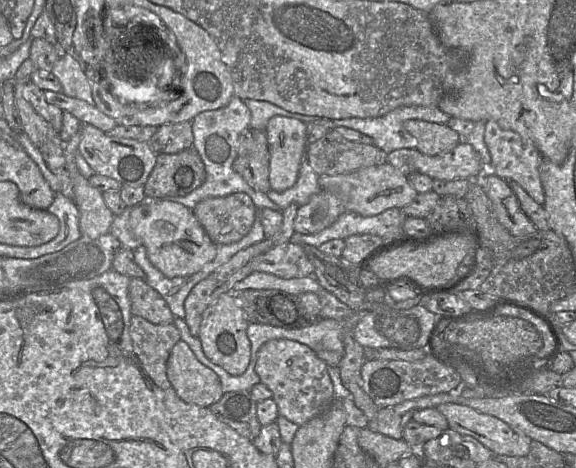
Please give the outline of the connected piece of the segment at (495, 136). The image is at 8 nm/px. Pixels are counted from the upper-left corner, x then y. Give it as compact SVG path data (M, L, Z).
M494 120L486 121L484 139L491 156L489 170L507 181L517 182L537 203L544 205L545 192L539 174L543 156L537 147L516 131L500 127Z

